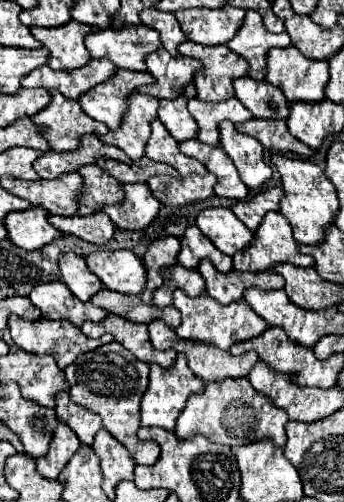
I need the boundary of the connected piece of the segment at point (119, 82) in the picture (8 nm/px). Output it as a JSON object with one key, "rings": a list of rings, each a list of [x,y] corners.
{"rings":[[[117,69],[111,79],[83,93],[77,103],[91,119],[105,123],[109,129],[117,129],[121,115],[125,113],[125,95],[131,95],[143,83],[153,83],[153,75],[149,75],[149,71]]]}

